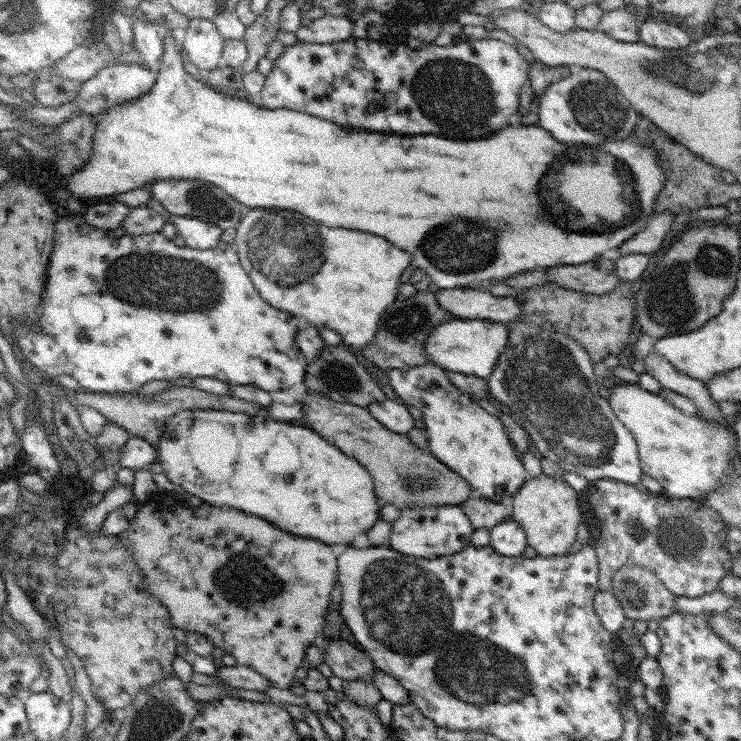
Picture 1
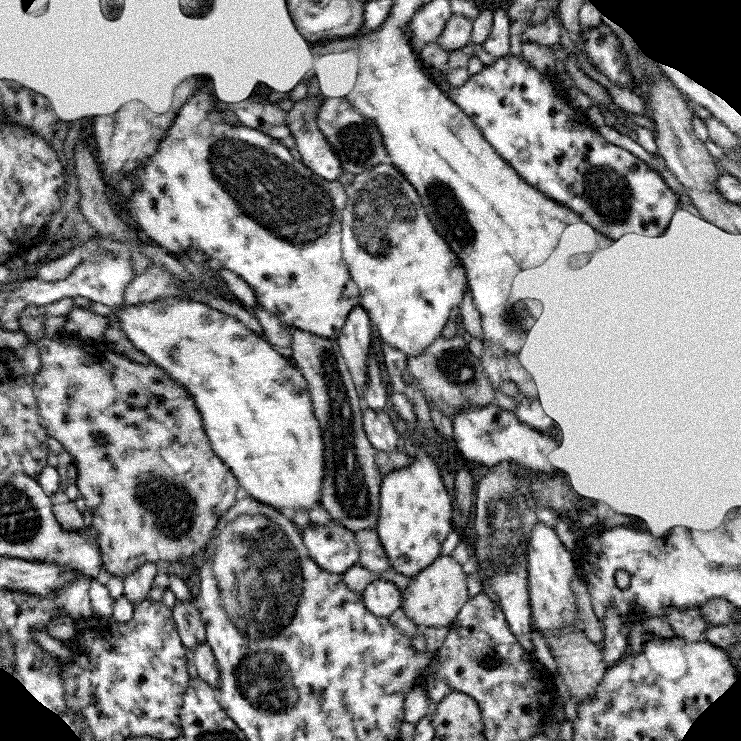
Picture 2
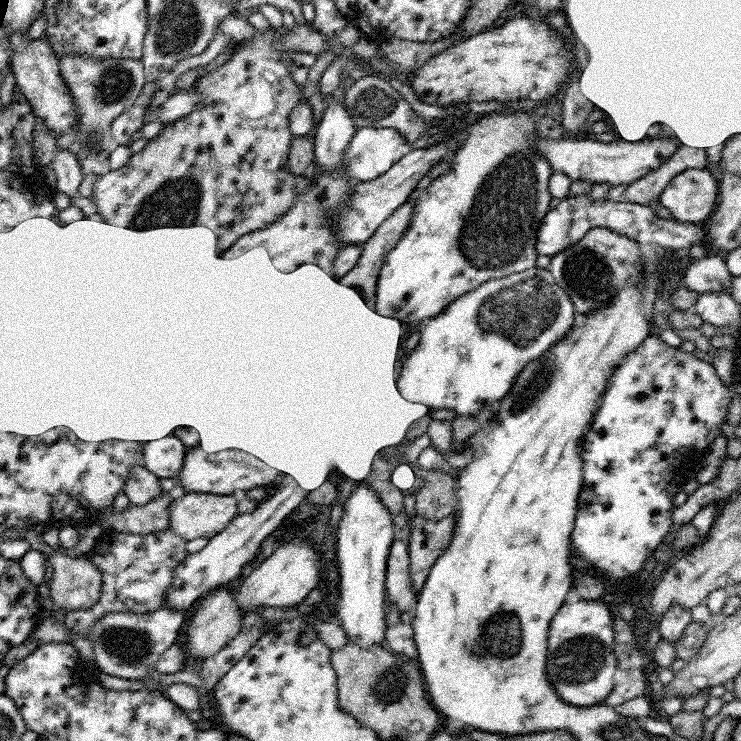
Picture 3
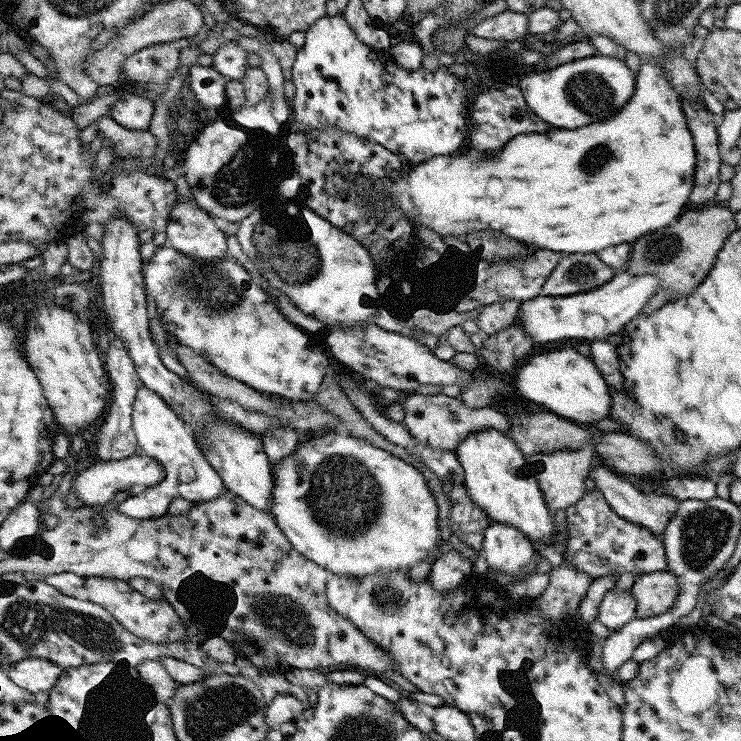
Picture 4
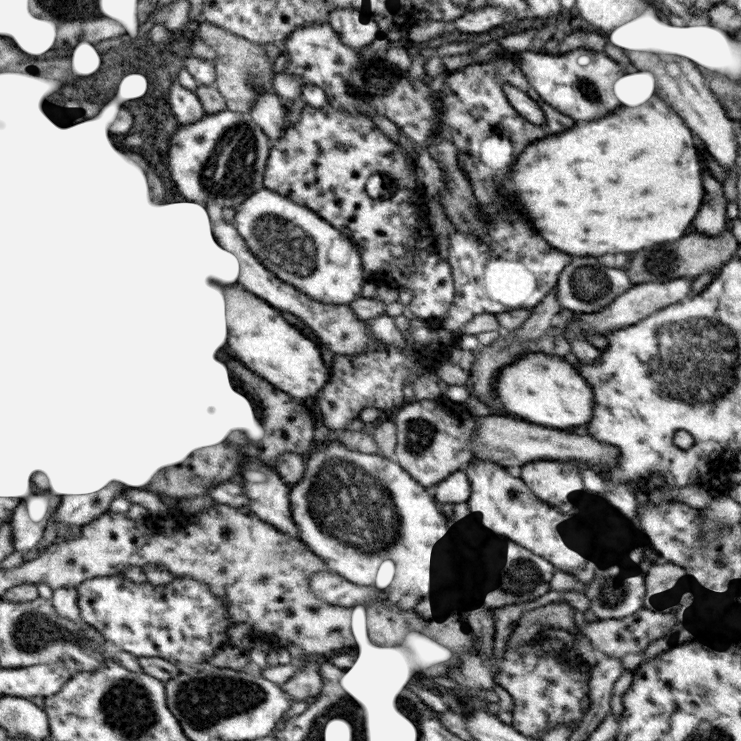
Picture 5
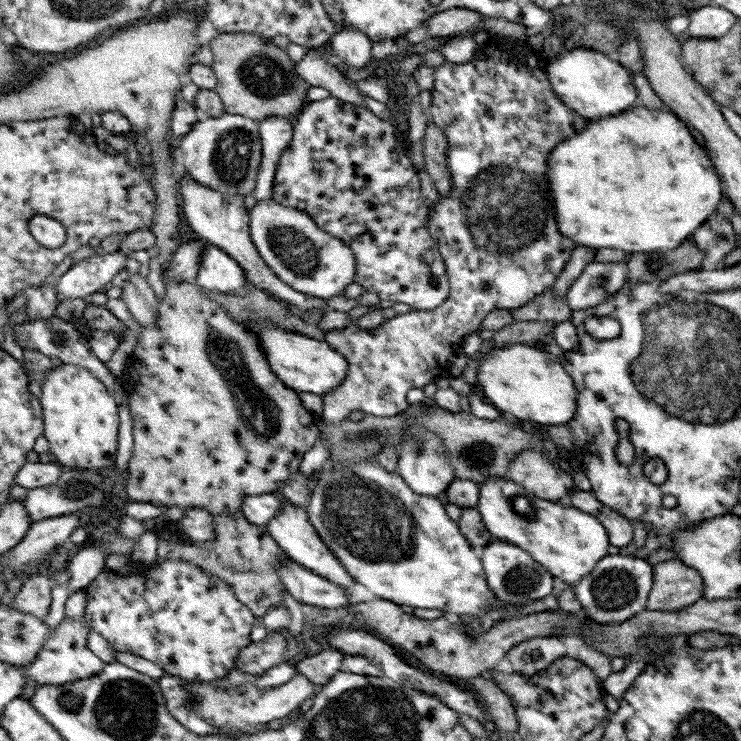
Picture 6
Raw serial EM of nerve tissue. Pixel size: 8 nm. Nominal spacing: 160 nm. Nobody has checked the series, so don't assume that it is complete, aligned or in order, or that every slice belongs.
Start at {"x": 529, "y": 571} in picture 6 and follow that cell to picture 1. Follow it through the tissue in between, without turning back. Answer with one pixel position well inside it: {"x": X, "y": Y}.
{"x": 508, "y": 540}

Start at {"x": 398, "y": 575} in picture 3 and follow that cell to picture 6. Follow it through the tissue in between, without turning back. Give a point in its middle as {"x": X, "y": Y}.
{"x": 599, "y": 280}

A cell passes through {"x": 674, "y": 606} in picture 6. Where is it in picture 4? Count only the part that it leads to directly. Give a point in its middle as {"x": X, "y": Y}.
{"x": 655, "y": 592}

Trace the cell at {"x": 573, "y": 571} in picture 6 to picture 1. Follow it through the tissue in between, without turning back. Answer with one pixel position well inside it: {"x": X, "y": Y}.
{"x": 471, "y": 442}

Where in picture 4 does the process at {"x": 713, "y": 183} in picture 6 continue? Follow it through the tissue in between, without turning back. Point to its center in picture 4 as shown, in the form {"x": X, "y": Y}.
{"x": 535, "y": 191}

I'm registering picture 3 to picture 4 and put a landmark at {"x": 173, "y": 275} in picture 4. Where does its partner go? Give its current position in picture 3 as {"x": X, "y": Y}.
{"x": 517, "y": 200}

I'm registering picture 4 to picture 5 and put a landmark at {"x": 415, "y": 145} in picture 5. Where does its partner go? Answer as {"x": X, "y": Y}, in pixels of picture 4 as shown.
{"x": 416, "y": 155}

